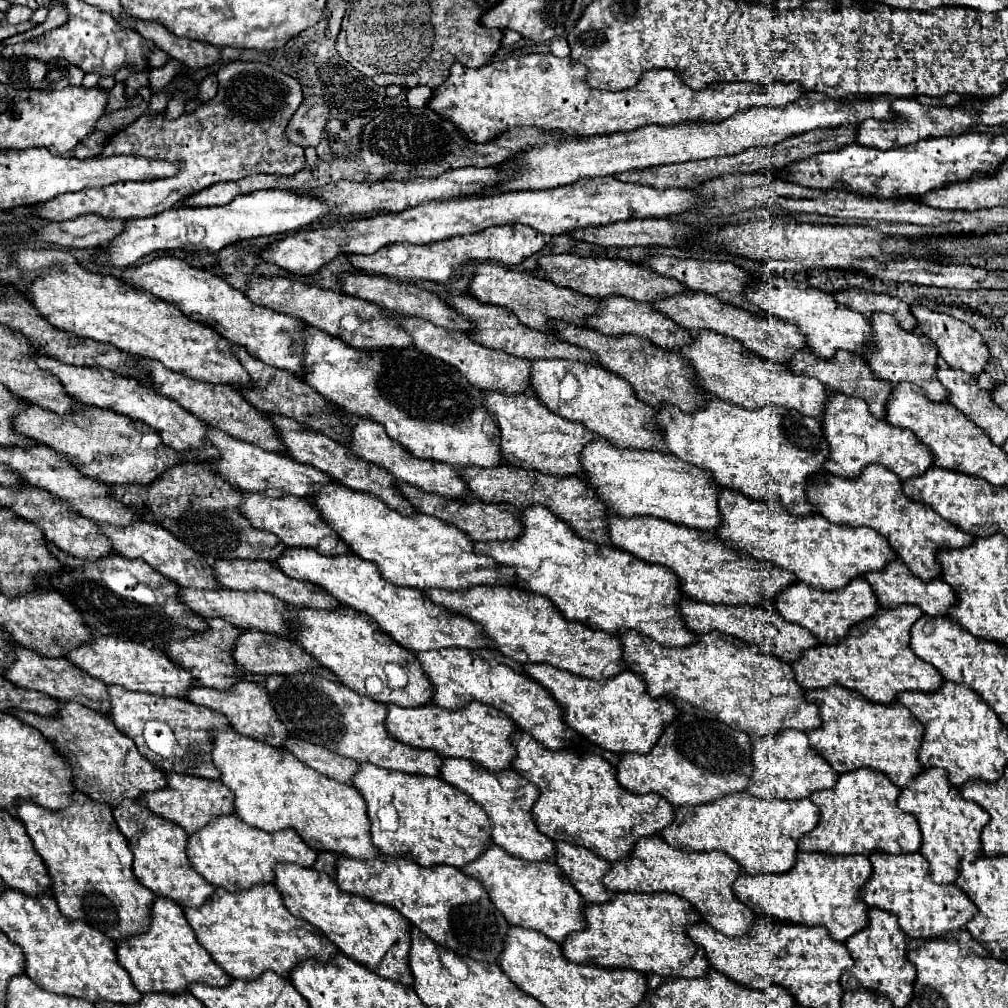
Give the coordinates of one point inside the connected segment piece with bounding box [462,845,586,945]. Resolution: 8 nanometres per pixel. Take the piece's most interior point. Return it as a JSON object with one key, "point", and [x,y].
{"point":[535,895]}

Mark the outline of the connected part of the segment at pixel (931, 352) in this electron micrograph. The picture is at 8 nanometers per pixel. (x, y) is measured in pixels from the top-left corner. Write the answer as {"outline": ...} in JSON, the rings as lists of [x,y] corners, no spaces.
{"outline":[[[874,313],[870,315],[870,323],[872,323],[872,331],[874,337],[870,341],[870,349],[866,353],[866,363],[870,365],[870,369],[884,381],[890,383],[914,383],[918,387],[924,389],[926,397],[932,401],[946,401],[946,387],[938,381],[936,377],[936,359],[938,359],[938,351],[932,339],[918,335],[914,331],[904,331],[896,319],[888,313]]]}

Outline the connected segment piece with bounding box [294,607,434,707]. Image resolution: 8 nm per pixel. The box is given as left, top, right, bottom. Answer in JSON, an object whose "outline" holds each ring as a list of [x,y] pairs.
{"outline":[[[294,607],[294,615],[302,619],[302,635],[296,635],[296,643],[300,643],[302,649],[314,655],[324,667],[334,671],[350,689],[374,701],[398,707],[420,707],[432,703],[434,687],[414,653],[382,633],[378,623],[366,613],[358,613],[350,607],[338,607],[336,611]]]}

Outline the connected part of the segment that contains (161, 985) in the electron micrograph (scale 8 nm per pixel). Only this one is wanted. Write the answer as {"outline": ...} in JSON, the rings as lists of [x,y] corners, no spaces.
{"outline":[[[156,897],[154,901],[150,929],[142,935],[118,943],[118,961],[130,973],[132,983],[140,993],[158,991],[166,995],[178,995],[186,993],[192,983],[226,987],[232,981],[232,977],[222,971],[222,967],[218,967],[214,959],[210,959],[210,953],[198,943],[194,929],[186,921],[184,909],[164,897]]]}

